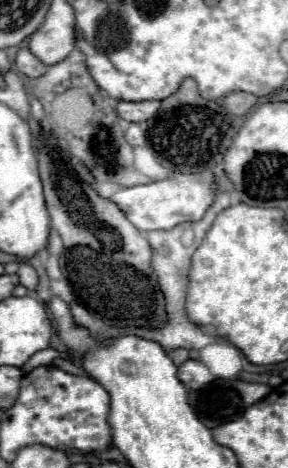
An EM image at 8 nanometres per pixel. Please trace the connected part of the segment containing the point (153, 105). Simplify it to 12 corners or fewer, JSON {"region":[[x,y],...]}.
{"region":[[120,101],[118,115],[134,123],[148,121],[158,101]]}

